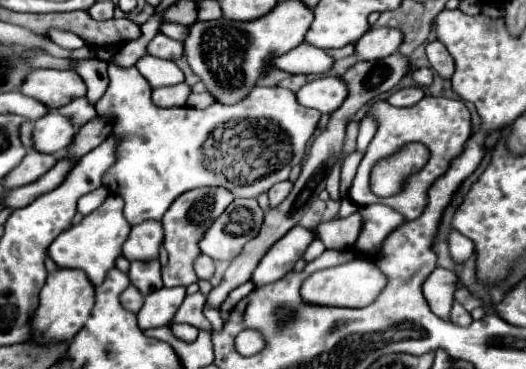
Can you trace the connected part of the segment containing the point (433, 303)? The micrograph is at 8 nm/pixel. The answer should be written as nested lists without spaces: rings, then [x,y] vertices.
[[[436,267],[422,285],[424,297],[426,297],[432,313],[444,321],[450,321],[456,285],[458,285],[456,271],[442,269],[442,267]]]

